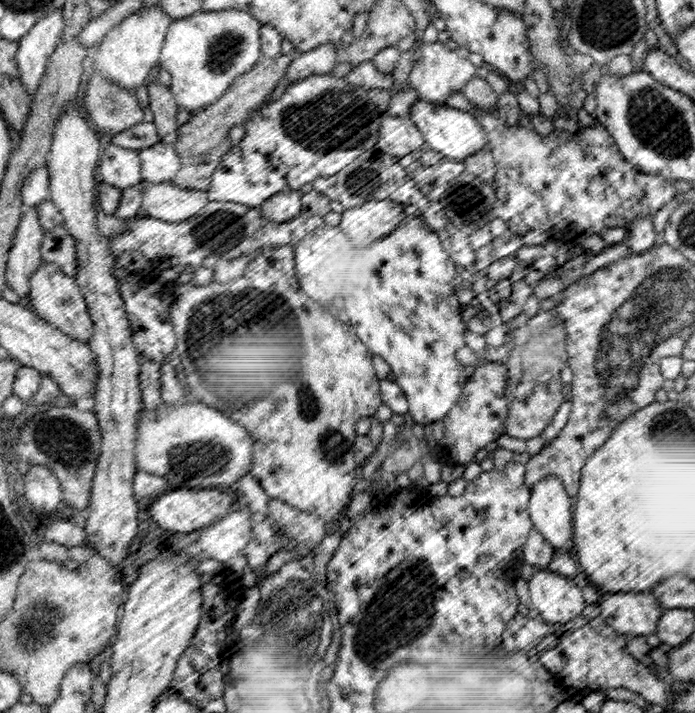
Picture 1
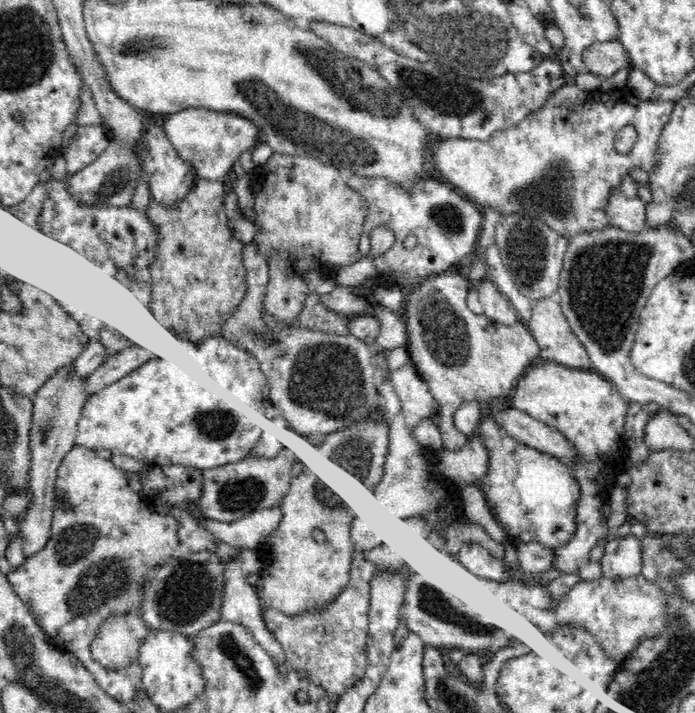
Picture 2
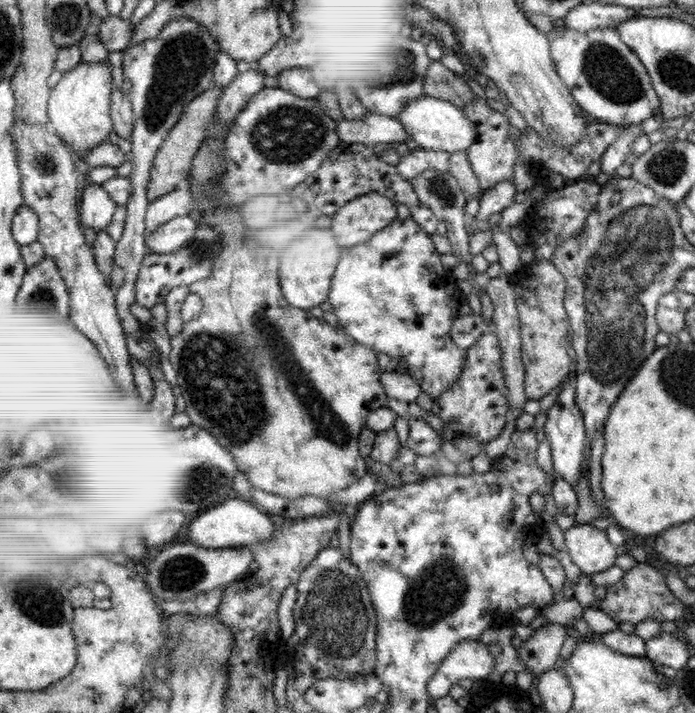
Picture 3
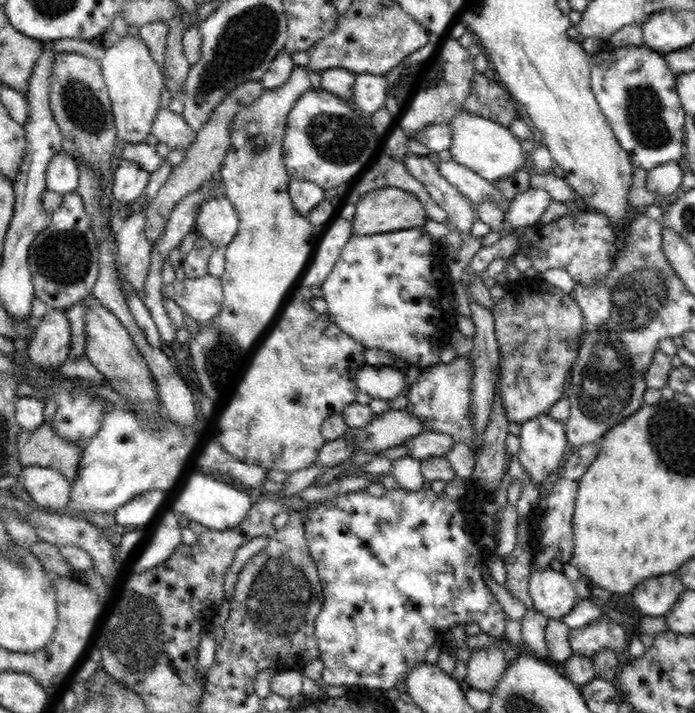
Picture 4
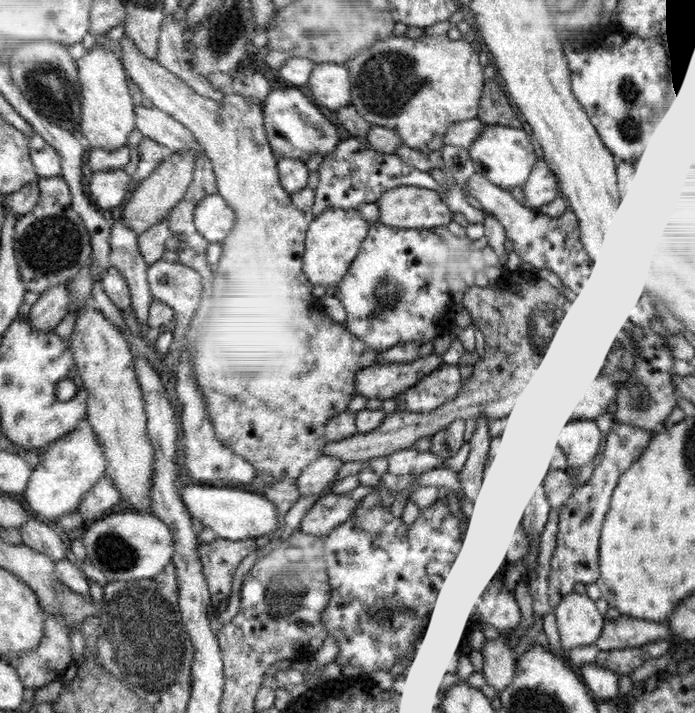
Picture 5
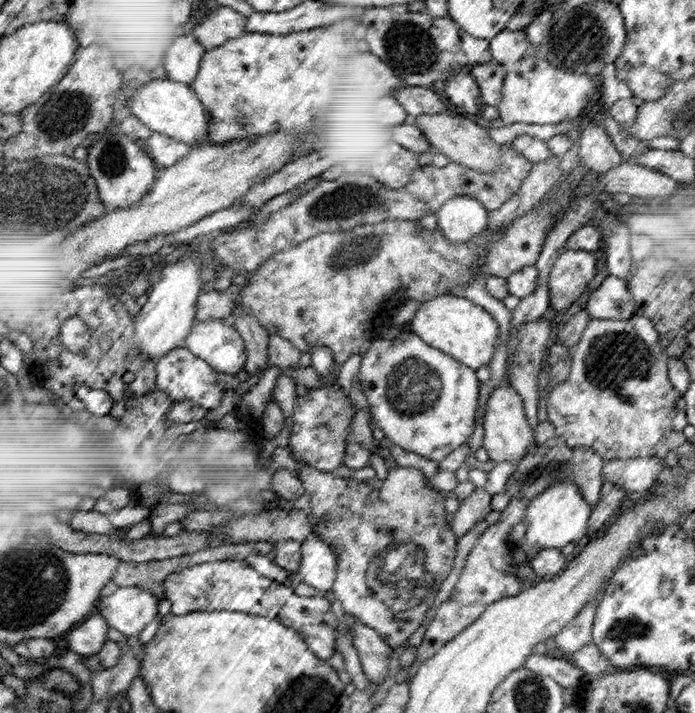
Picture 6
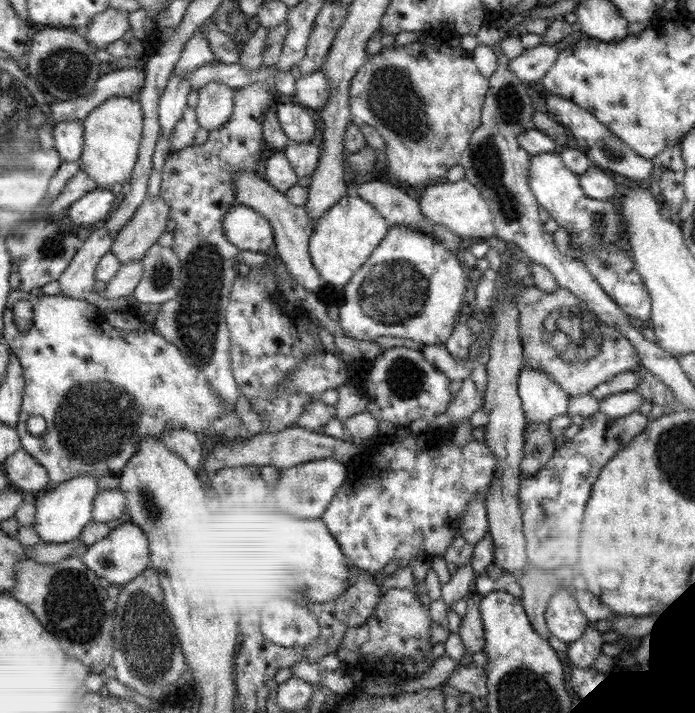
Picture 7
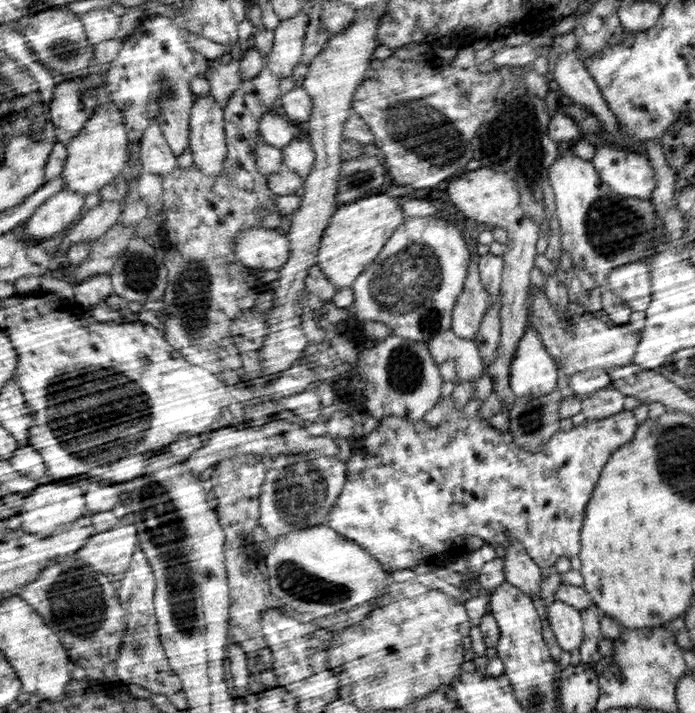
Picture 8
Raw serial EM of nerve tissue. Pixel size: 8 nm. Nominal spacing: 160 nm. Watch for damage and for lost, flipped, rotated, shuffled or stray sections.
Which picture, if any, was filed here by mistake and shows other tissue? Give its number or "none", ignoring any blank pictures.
2

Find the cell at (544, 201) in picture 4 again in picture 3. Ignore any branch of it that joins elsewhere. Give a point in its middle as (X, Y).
(494, 200)

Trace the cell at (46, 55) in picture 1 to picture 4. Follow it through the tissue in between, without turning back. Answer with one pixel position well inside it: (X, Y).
(15, 286)

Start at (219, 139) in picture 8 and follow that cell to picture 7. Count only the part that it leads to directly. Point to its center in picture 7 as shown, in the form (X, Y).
(215, 103)

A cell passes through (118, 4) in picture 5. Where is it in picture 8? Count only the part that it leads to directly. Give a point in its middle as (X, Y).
(100, 26)

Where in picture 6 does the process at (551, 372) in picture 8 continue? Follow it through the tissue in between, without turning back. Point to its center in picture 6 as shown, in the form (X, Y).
(318, 564)

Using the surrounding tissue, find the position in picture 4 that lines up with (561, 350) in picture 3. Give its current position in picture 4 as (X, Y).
(550, 381)

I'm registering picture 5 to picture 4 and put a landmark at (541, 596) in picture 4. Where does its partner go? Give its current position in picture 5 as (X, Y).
(563, 614)

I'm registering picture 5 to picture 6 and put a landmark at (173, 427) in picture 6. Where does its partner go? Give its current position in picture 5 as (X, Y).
(383, 534)

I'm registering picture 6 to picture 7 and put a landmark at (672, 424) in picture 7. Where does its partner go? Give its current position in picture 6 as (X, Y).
(330, 687)

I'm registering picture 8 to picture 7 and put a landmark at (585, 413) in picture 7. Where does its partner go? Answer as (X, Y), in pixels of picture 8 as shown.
(580, 409)

